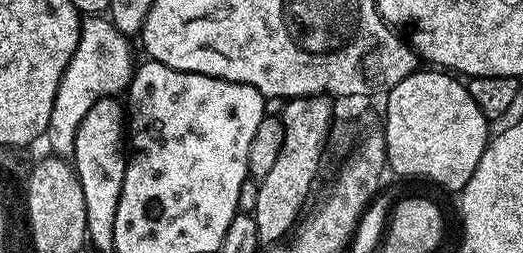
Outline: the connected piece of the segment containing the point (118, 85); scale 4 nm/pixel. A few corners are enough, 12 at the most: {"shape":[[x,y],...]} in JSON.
{"shape":[[82,19],[44,136],[73,156],[80,121],[134,78],[127,36]]}

